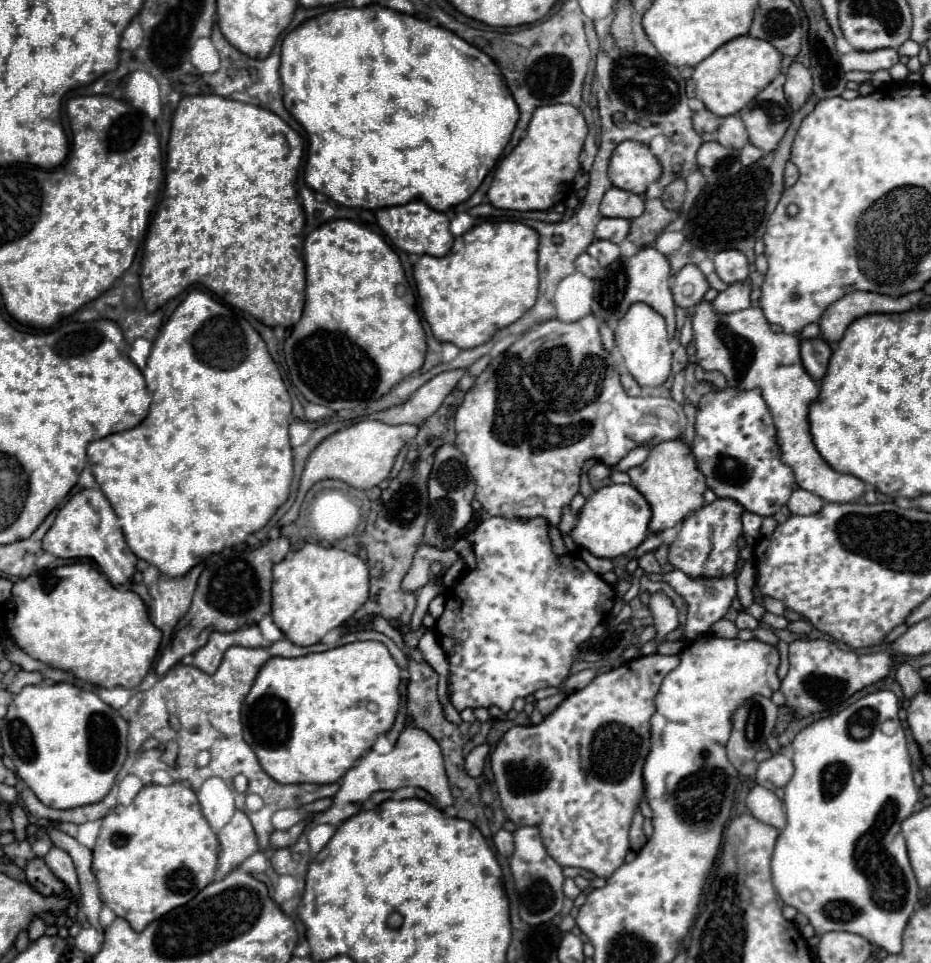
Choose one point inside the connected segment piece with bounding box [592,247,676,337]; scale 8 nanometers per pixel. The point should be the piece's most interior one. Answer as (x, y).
(645, 276)

